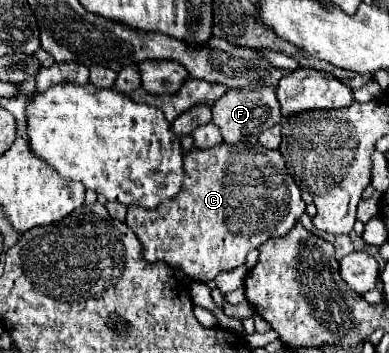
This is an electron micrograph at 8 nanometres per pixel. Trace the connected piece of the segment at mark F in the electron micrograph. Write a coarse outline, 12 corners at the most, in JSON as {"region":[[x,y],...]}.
{"region":[[275,86],[225,92],[213,122],[223,140],[257,142],[283,120]]}

